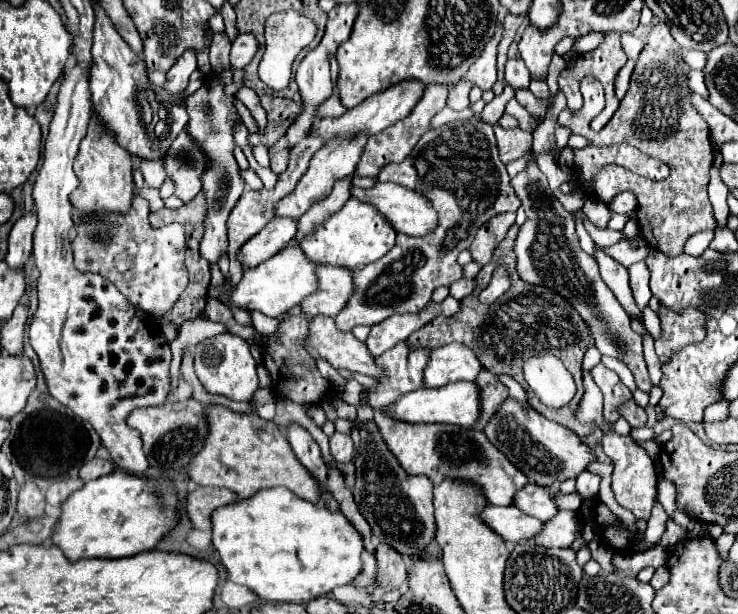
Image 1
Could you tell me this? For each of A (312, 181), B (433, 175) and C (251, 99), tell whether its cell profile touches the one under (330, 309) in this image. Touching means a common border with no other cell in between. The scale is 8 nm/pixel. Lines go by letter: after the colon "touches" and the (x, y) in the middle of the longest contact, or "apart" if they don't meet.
A: apart
B: touches (350, 296)
C: apart

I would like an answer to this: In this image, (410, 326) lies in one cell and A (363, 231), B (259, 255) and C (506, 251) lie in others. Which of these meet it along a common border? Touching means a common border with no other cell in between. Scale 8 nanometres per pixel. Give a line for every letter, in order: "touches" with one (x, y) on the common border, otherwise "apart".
A: apart
B: apart
C: touches (434, 318)

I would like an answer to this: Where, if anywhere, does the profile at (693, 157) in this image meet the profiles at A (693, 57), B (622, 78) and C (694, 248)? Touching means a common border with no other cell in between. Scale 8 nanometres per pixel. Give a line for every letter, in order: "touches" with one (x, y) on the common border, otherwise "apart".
A: touches (684, 62)
B: touches (629, 80)
C: touches (695, 233)

